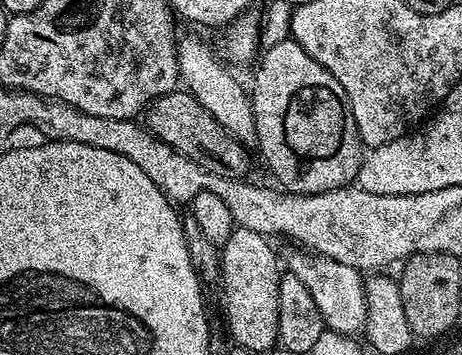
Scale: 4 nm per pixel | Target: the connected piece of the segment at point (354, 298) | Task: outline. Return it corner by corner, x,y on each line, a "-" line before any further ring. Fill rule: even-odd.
303,253
291,254
287,261
285,259
285,263
289,272
297,275
297,279
308,288
321,311
324,326
330,332
344,335
353,335
357,330
360,332
366,322
367,313
365,279
360,270
337,263
323,254

